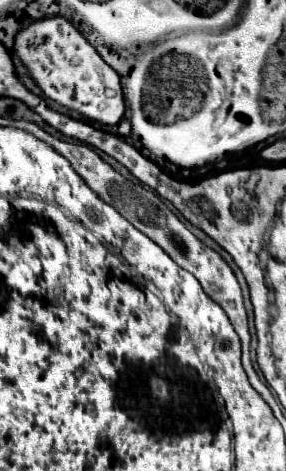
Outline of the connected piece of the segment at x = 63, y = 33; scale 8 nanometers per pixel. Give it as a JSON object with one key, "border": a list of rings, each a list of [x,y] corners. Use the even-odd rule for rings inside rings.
{"border":[[[61,17],[39,19],[21,29],[17,37],[21,61],[27,65],[31,77],[49,99],[105,125],[119,123],[125,113],[121,79],[69,21]],[[103,73],[107,73],[107,79],[103,79]]]}

